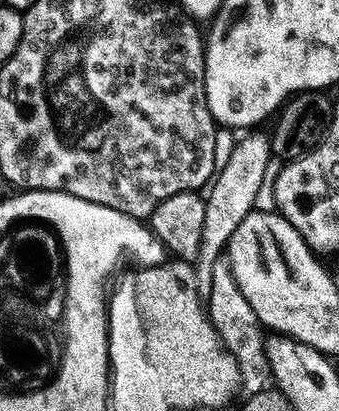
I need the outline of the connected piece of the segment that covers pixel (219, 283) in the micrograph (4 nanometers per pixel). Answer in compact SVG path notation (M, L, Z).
M220 259L215 263L214 282L211 290L207 292L207 309L211 314L213 325L217 329L218 337L221 338L226 350L232 353L233 358L241 366L241 379L242 382L247 383L248 392L263 391L271 381L269 367L265 363L263 326L257 320L255 311L251 311L251 303L247 303L247 299L243 299L243 291L239 291L239 287L235 283L228 260Z

